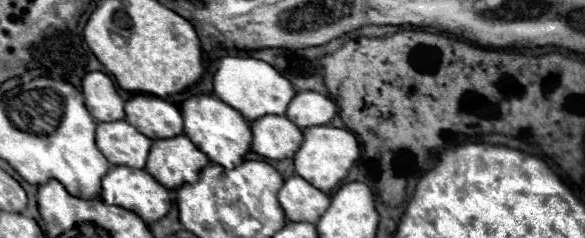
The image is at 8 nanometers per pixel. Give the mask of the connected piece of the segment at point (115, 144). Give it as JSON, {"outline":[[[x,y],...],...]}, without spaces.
{"outline":[[[116,120],[116,122],[98,122],[96,146],[110,164],[144,168],[152,140],[140,134],[126,120]]]}

